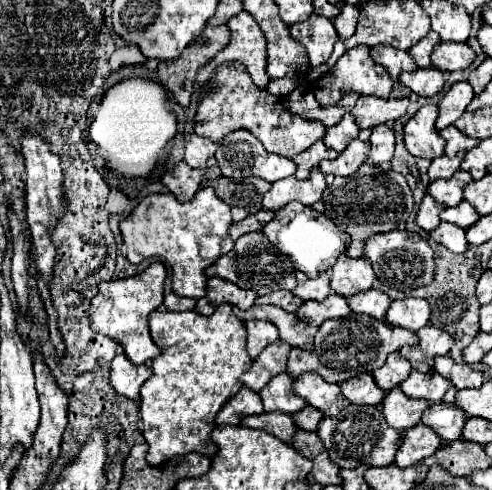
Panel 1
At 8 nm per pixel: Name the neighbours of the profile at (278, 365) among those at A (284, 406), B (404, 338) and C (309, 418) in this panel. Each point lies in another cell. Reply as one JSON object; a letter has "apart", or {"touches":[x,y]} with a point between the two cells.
{"A":{"touches":[270,378]},"B":{"touches":[287,359]},"C":"apart"}

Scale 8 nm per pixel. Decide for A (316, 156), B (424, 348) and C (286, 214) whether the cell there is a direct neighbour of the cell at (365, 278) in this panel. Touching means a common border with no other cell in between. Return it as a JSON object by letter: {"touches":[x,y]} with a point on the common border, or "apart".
{"A":"apart","B":"apart","C":{"touches":[336,260]}}

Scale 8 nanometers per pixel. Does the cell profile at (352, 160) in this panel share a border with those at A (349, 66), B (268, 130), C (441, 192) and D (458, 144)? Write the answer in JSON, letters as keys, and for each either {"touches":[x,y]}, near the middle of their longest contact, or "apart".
{"A":"apart","B":"apart","C":"apart","D":"apart"}

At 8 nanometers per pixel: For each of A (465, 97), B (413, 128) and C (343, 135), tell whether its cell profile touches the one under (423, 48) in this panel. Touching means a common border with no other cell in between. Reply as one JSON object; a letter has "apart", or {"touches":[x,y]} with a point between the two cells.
{"A":"apart","B":"apart","C":"apart"}

